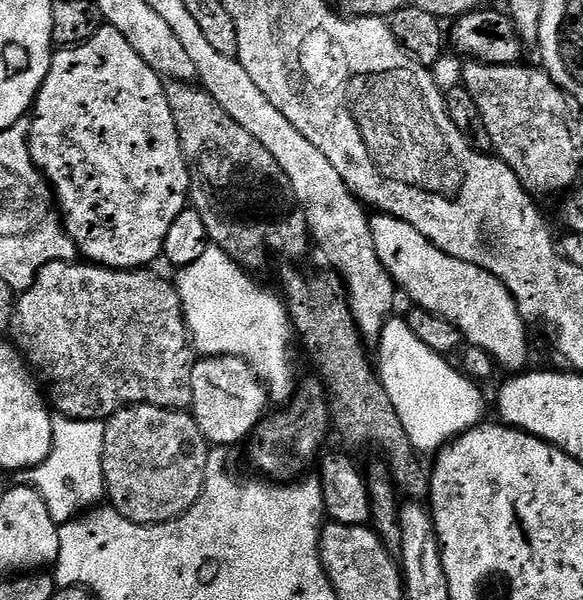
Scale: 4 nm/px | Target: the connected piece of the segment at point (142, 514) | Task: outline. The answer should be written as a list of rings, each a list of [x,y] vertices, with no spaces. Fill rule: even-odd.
[[[129,405],[118,410],[113,417],[107,418],[106,424],[103,426],[103,431],[104,459],[102,464],[104,466],[104,487],[107,500],[112,500],[111,508],[115,512],[121,513],[126,519],[130,519],[139,525],[165,525],[167,521],[173,521],[176,517],[183,515],[187,509],[194,507],[194,503],[202,495],[204,477],[210,468],[210,462],[207,459],[210,443],[202,435],[202,431],[191,412],[178,409],[163,409],[162,407],[154,407],[153,405]]]

